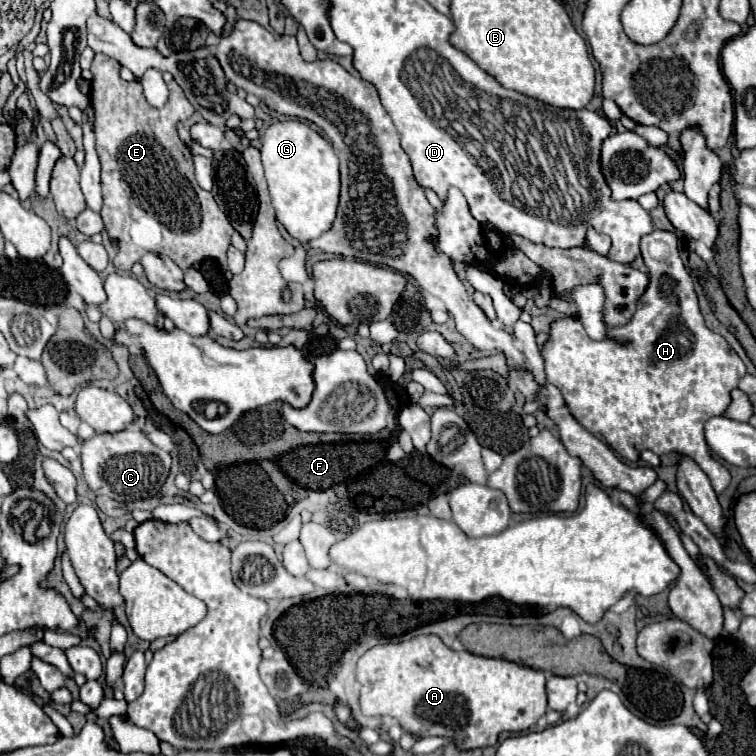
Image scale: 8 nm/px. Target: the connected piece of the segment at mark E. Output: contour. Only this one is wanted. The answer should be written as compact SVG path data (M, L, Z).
M98 53L98 55L94 57L94 61L92 61L90 71L94 73L94 75L92 75L92 81L90 81L90 103L92 103L92 109L94 109L96 153L98 153L100 163L102 163L102 195L104 195L104 205L102 205L102 213L100 213L100 215L102 215L102 219L104 219L106 233L108 233L110 237L114 237L114 239L120 239L116 263L120 263L124 271L126 271L126 267L128 267L128 271L130 271L130 267L132 267L134 263L138 263L144 253L150 251L150 253L156 253L156 255L168 255L168 257L170 257L176 265L180 265L182 269L190 269L194 263L200 263L200 261L204 261L204 259L214 259L222 269L226 269L226 251L228 251L228 247L230 247L230 239L232 239L234 229L232 229L232 225L228 223L224 211L220 211L220 207L216 205L212 193L208 193L208 191L204 191L204 189L198 187L198 183L196 183L196 179L194 179L192 153L190 153L190 149L188 149L188 147L180 141L180 137L178 137L176 123L182 121L182 119L188 119L188 117L194 113L194 107L188 103L188 99L184 99L180 85L176 85L174 81L170 81L170 97L168 97L168 101L166 101L166 105L164 105L162 109L156 109L156 107L152 107L152 105L146 101L146 97L144 97L144 93L142 93L140 81L128 83L128 81L124 81L124 79L118 75L120 65L118 65L112 57L106 57L106 55Z

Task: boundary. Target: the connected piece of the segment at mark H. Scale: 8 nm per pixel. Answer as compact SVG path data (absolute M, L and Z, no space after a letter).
M652 231L652 233L648 233L646 237L642 237L642 241L640 241L640 251L642 251L642 259L644 259L644 263L646 263L646 267L648 267L650 283L648 283L644 295L640 297L638 307L636 307L636 313L632 315L632 319L630 319L626 325L608 329L606 339L602 339L602 341L598 341L598 343L588 343L588 335L586 335L584 327L580 325L580 321L576 321L576 319L572 319L572 317L560 317L560 319L552 321L550 333L548 333L550 337L548 337L546 345L542 347L542 357L544 357L544 365L546 365L546 379L548 379L548 383L556 385L556 387L562 391L562 395L564 395L564 399L566 399L570 411L572 411L572 415L580 421L580 425L582 425L584 429L588 429L590 433L594 433L594 435L602 435L602 437L606 439L606 443L610 445L610 449L616 451L620 457L624 457L624 459L628 459L628 461L640 461L640 453L646 451L646 449L654 451L656 455L666 455L666 453L672 453L672 451L682 453L682 455L688 455L688 457L694 459L694 461L700 465L700 469L708 475L708 479L710 479L714 491L716 491L716 493L722 493L722 491L728 487L728 483L730 483L730 473L728 473L728 469L726 469L724 465L720 465L718 461L714 461L714 459L710 457L708 445L704 443L704 423L706 423L710 417L722 415L722 413L726 411L726 407L732 403L730 391L738 387L738 381L746 375L746 367L744 367L742 359L740 359L736 353L730 351L730 345L726 343L726 339L720 337L720 335L716 335L716 333L712 333L712 331L706 327L704 317L702 317L702 313L700 313L700 309L698 309L698 299L696 299L696 293L694 293L692 277L690 277L690 273L686 271L686 267L684 267L684 263L682 263L682 259L680 259L678 247L676 247L676 235L670 233L670 231Z

